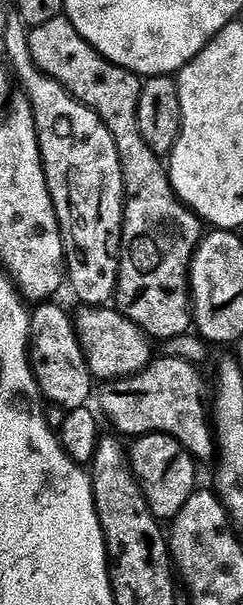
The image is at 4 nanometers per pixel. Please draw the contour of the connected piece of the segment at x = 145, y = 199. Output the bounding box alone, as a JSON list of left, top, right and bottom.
[29,17,203,257]

